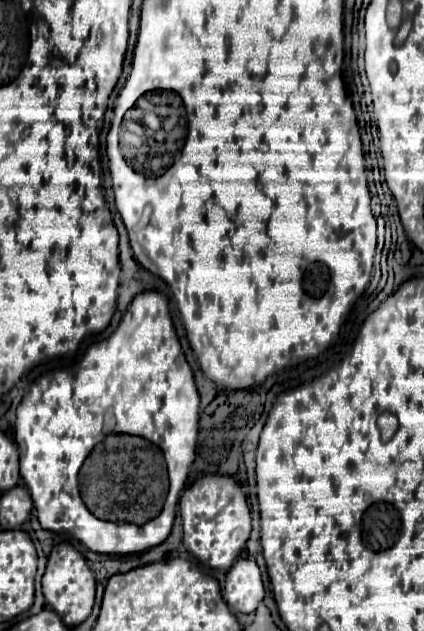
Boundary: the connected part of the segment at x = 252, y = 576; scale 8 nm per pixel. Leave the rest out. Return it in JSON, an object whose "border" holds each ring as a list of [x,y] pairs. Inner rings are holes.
{"border":[[[241,557],[227,571],[225,581],[225,601],[235,613],[253,613],[263,601],[265,589],[261,579],[261,569],[255,559]]]}

